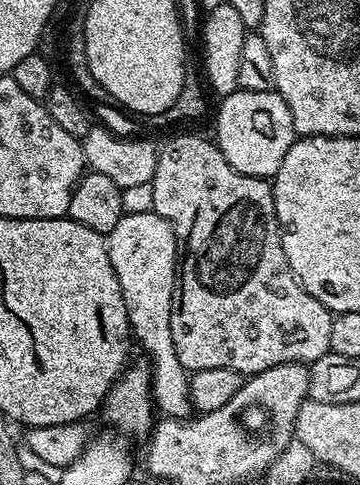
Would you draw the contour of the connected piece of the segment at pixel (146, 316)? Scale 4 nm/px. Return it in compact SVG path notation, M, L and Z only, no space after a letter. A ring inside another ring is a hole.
M137 212L124 214L111 233L106 235L106 240L109 260L121 284L130 333L151 357L151 393L158 413L168 419L190 419L193 407L189 371L181 364L181 360L177 360L170 329L159 330L159 318L170 319L173 295L177 289L175 230L160 214Z

